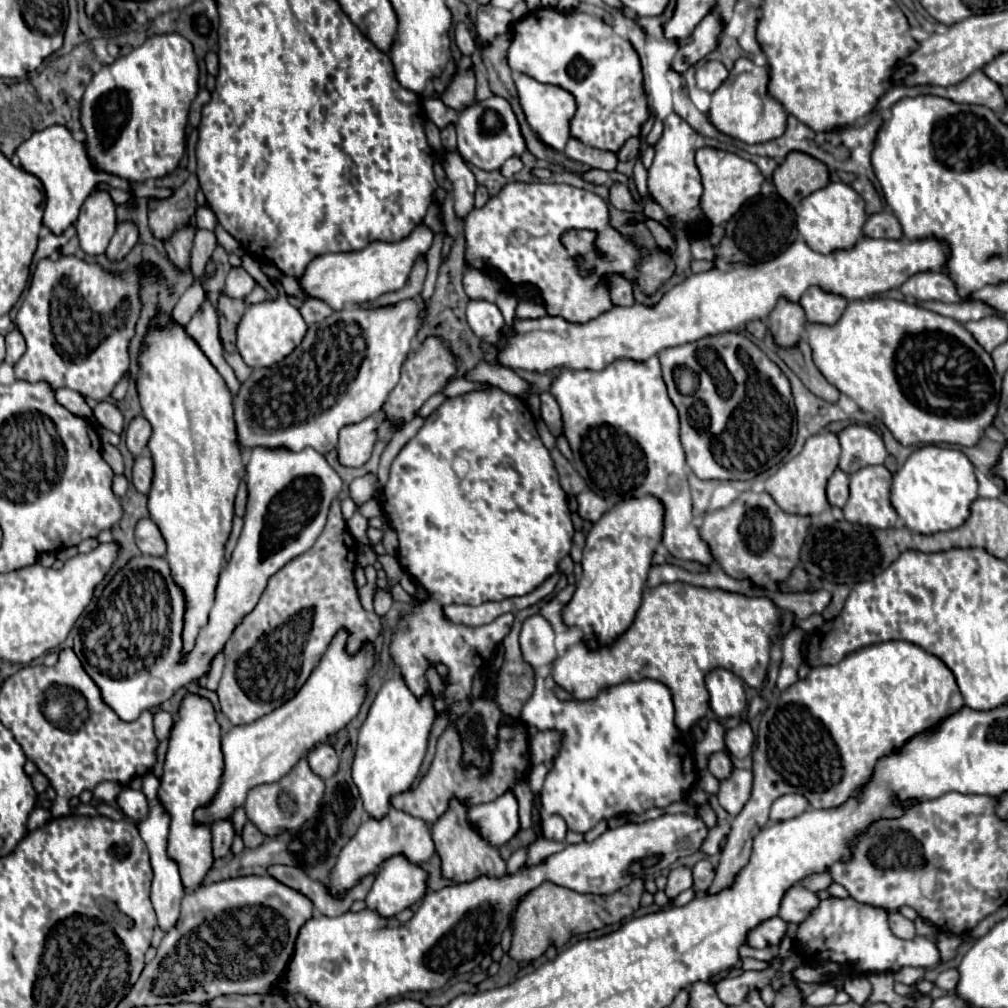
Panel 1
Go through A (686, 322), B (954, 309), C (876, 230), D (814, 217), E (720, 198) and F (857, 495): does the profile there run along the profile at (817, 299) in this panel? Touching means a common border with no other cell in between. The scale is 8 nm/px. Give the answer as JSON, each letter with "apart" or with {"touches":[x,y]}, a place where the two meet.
{"A":{"touches":[824,290]},"B":"apart","C":"apart","D":"apart","E":"apart","F":"apart"}

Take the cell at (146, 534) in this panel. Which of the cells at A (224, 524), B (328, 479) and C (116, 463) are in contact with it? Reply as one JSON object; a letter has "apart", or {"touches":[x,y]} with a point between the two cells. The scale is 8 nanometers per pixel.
{"A":{"touches":[160,534]},"B":{"touches":[152,554]},"C":"apart"}

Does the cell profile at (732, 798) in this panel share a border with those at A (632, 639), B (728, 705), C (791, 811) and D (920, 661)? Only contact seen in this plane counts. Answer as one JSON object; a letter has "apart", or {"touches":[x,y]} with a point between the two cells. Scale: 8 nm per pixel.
{"A":"apart","B":"apart","C":"apart","D":{"touches":[750,793]}}

